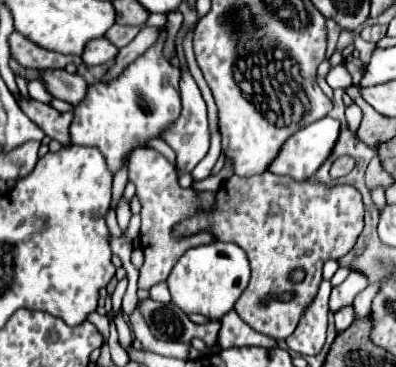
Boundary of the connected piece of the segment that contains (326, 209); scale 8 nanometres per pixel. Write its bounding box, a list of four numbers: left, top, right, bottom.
[175,173,363,339]

